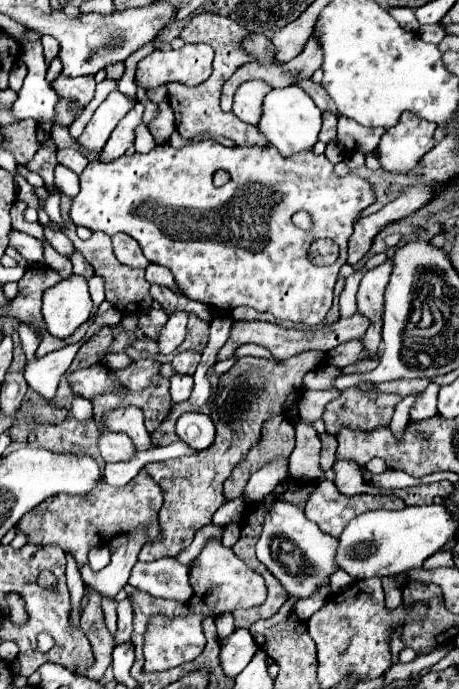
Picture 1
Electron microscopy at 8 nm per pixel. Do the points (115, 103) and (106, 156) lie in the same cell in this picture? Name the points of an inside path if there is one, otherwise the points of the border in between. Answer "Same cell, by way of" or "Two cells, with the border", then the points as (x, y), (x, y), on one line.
Two cells, with the border (102, 149), (106, 145), (108, 138), (112, 135), (114, 128), (118, 125), (118, 122), (135, 106), (136, 102)

